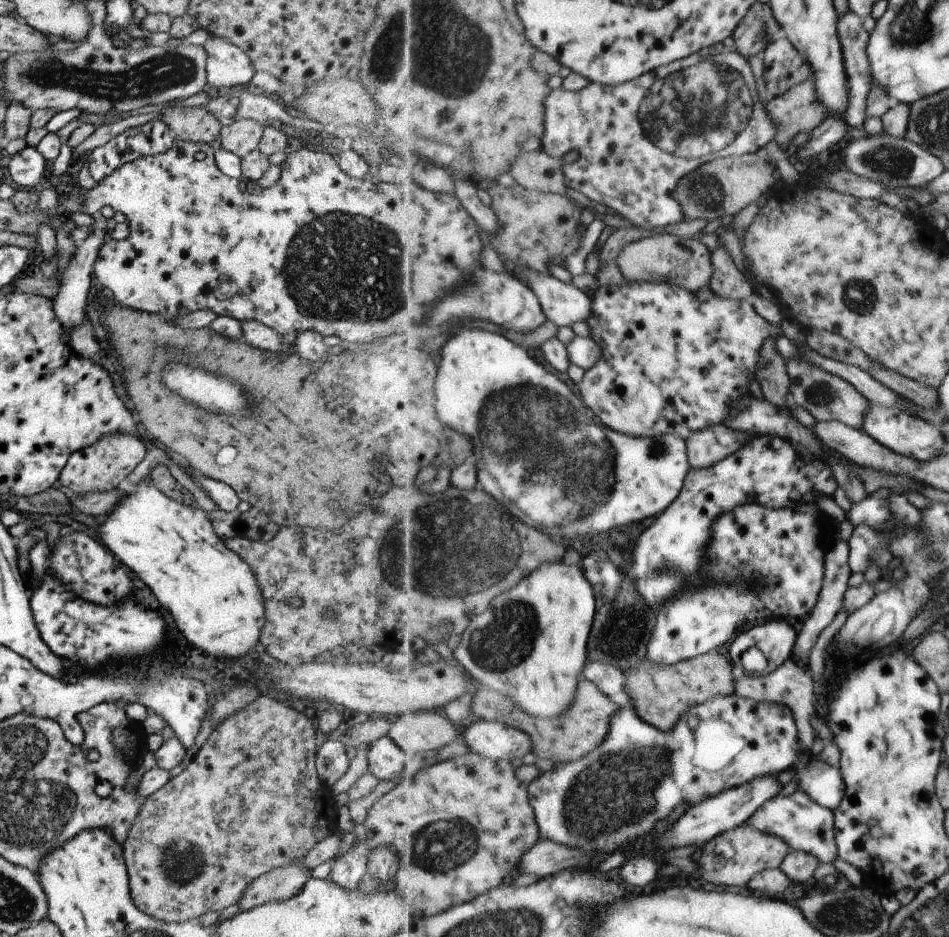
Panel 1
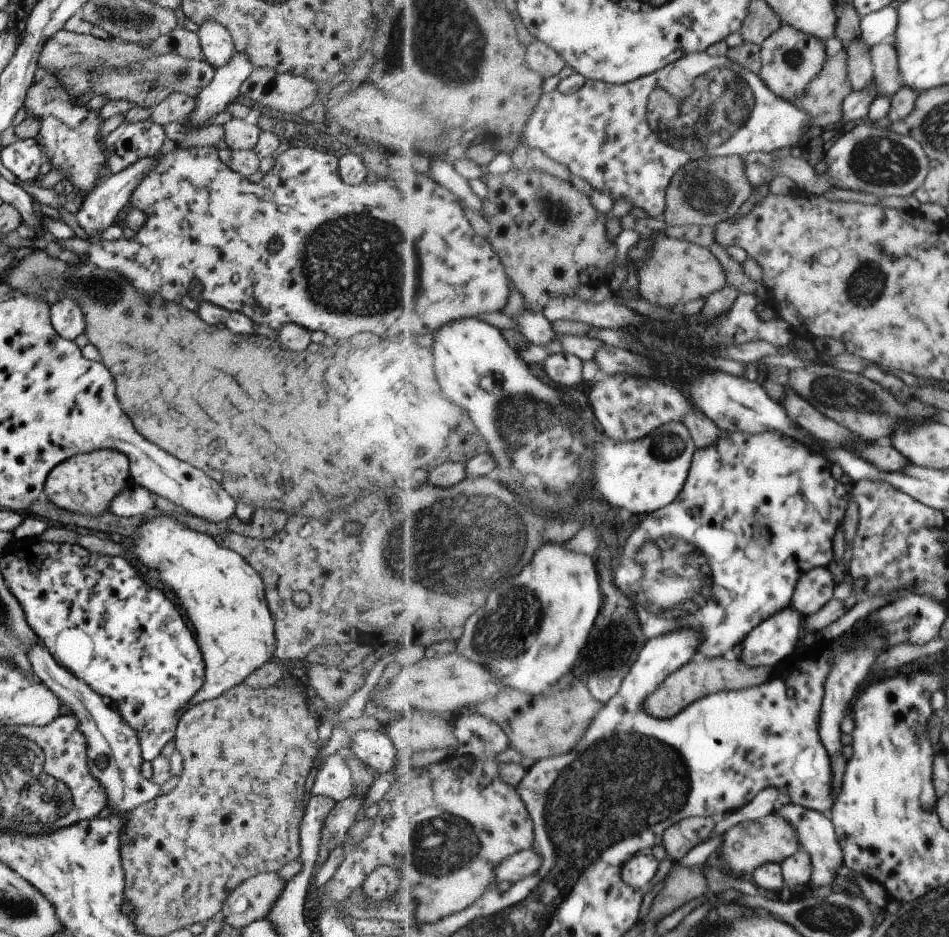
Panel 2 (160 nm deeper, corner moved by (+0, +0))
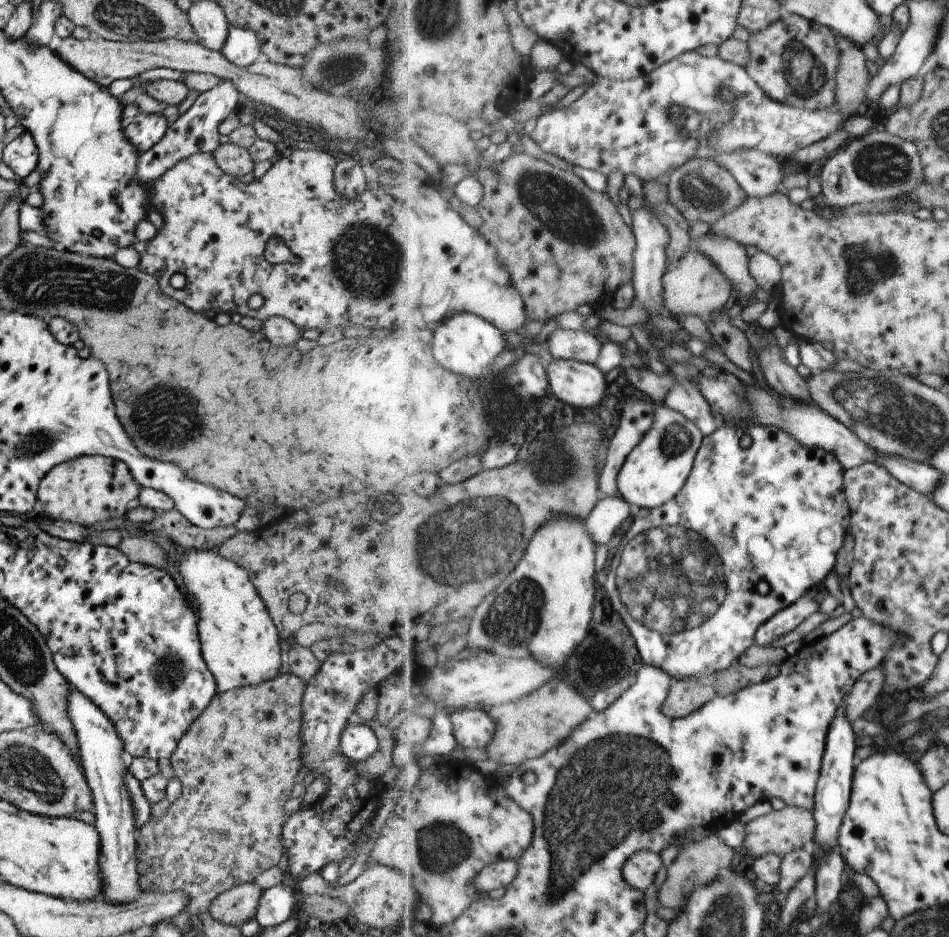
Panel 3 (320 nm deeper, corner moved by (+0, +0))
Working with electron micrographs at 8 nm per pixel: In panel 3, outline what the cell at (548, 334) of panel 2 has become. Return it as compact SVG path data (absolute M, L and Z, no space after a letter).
M557 328L549 334L547 340L547 350L553 358L557 359L573 359L584 363L591 363L599 360L601 356L601 348L603 342L586 330L567 330Z

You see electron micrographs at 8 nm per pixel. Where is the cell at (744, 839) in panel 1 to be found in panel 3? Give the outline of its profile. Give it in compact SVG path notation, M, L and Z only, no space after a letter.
M786 805L782 809L773 809L769 814L749 822L747 840L744 847L755 858L767 853L777 853L784 857L795 849L810 847L817 831L814 812L805 807Z

